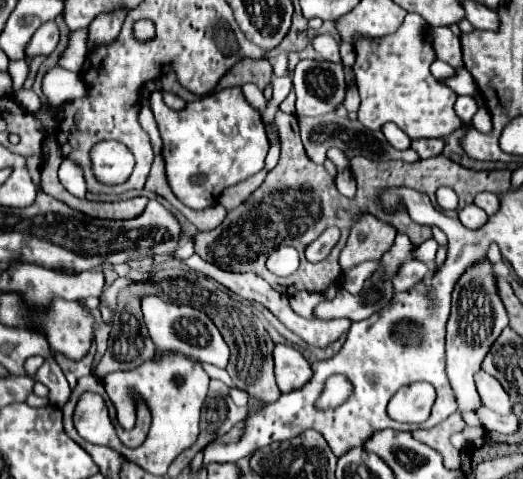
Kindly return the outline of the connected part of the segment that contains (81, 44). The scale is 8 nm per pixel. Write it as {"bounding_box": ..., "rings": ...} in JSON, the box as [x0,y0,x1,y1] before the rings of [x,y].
{"bounding_box":[59,29,89,73],"rings":[[[89,29],[73,31],[69,35],[65,51],[59,57],[59,67],[79,73],[79,69],[85,61],[85,55],[87,55],[87,41],[89,41]]]}

